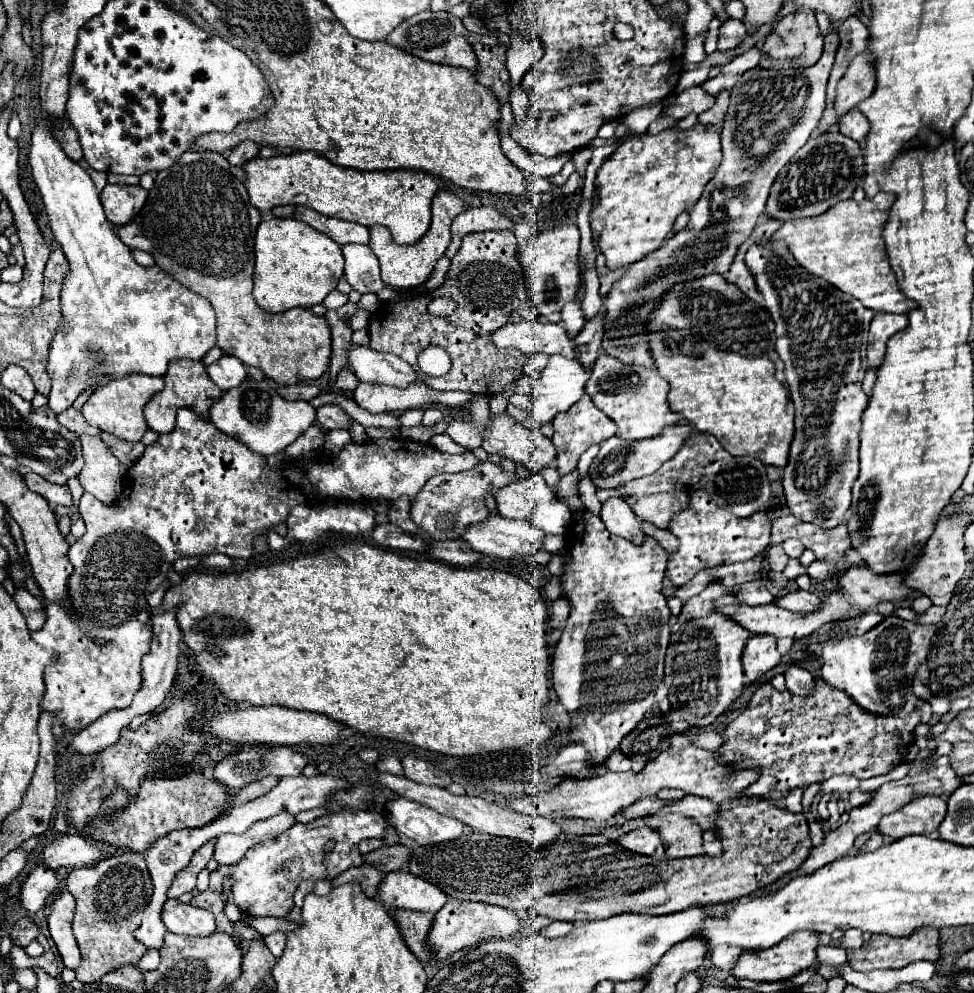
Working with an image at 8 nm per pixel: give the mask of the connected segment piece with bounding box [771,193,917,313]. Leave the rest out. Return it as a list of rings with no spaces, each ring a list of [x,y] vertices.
[[[877,193],[873,199],[863,201],[847,199],[833,205],[823,215],[783,223],[771,239],[785,239],[793,257],[803,269],[809,269],[809,273],[831,281],[831,285],[843,293],[857,297],[871,311],[909,313],[911,309],[917,309],[917,303],[901,293],[885,253],[885,241],[881,237],[881,229],[889,219],[893,201],[893,193]]]

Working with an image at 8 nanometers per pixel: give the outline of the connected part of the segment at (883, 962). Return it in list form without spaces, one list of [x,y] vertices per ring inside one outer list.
[[[921,929],[921,933],[913,933],[913,937],[903,937],[903,939],[871,935],[871,939],[863,945],[857,971],[867,973],[875,969],[901,969],[915,961],[937,963],[939,959],[941,959],[941,949],[939,949],[937,929]]]

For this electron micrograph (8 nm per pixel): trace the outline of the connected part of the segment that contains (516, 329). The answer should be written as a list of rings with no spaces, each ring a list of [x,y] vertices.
[[[521,321],[509,323],[491,335],[497,347],[515,347],[525,355],[547,353],[575,357],[575,345],[567,337],[565,329],[559,323],[539,323],[539,321]]]

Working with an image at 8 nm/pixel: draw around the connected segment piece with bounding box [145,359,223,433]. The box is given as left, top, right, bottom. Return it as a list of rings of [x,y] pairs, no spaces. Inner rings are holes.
[[[171,361],[169,371],[165,373],[165,389],[161,393],[157,393],[147,405],[145,405],[145,417],[149,423],[149,429],[155,433],[169,433],[175,427],[175,415],[177,409],[181,407],[189,407],[195,413],[199,413],[199,417],[203,417],[205,421],[209,421],[209,409],[213,403],[217,403],[223,395],[221,389],[217,389],[217,385],[213,385],[207,367],[201,361]]]

